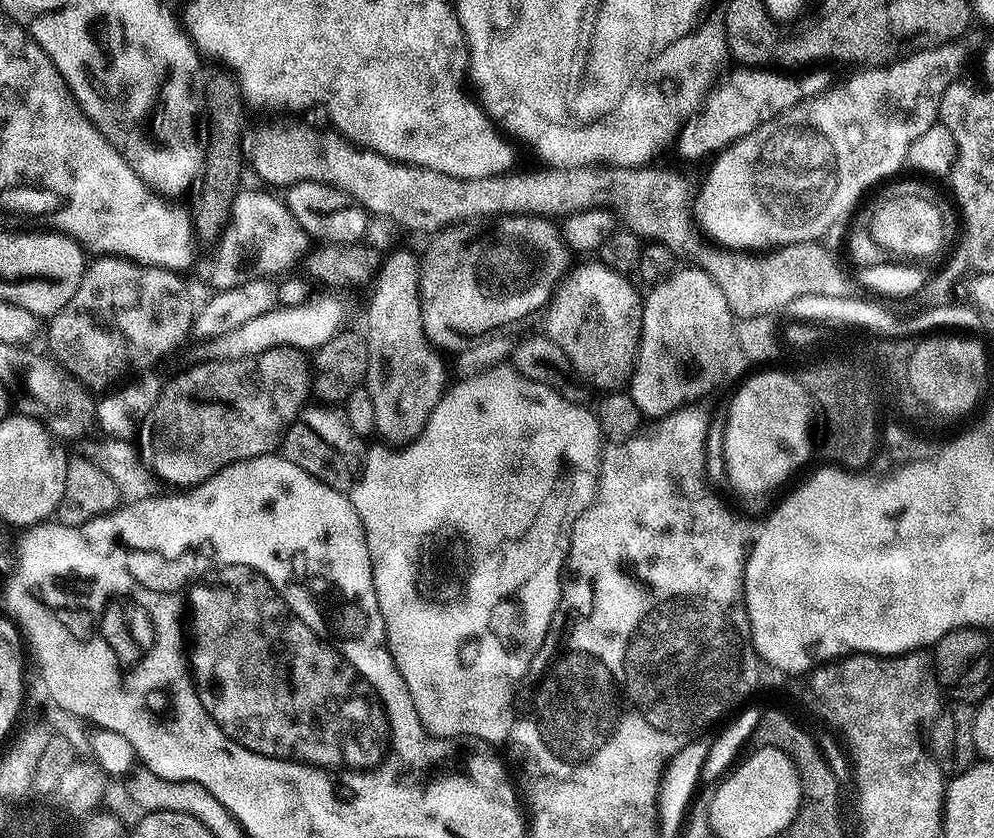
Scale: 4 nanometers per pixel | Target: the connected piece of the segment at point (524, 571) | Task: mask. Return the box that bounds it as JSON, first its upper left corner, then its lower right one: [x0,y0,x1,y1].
[350,366,600,746]

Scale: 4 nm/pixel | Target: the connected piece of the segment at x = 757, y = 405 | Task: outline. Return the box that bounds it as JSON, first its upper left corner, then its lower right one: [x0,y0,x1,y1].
[724,371,812,496]

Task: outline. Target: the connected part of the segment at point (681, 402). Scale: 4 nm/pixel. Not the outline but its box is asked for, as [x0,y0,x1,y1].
[630,266,734,418]

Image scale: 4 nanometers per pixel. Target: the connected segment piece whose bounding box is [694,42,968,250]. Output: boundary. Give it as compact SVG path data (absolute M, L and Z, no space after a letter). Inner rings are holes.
M964 42L934 44L930 48L921 48L918 52L905 55L903 58L897 59L896 63L886 64L883 68L864 68L863 70L853 71L856 73L849 80L844 80L841 84L833 83L827 92L821 92L818 96L810 96L808 99L800 101L793 108L787 108L780 115L774 117L773 120L759 124L754 131L743 136L741 140L729 144L711 161L711 163L713 162L712 169L709 170L708 177L705 178L700 192L698 188L694 196L698 220L703 231L719 245L737 250L771 250L773 248L784 248L788 244L823 241L825 239L823 236L859 202L860 195L867 188L872 188L876 183L879 185L881 182L895 177L899 173L896 171L900 167L902 169L905 167L911 144L926 130L930 130L932 124L937 123L942 94L951 84L957 83L958 76L956 74L963 66L967 52L968 48L964 45Z

